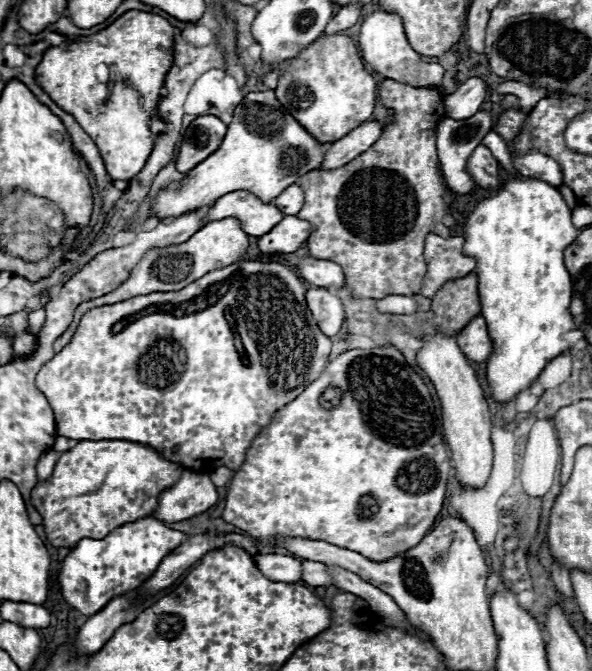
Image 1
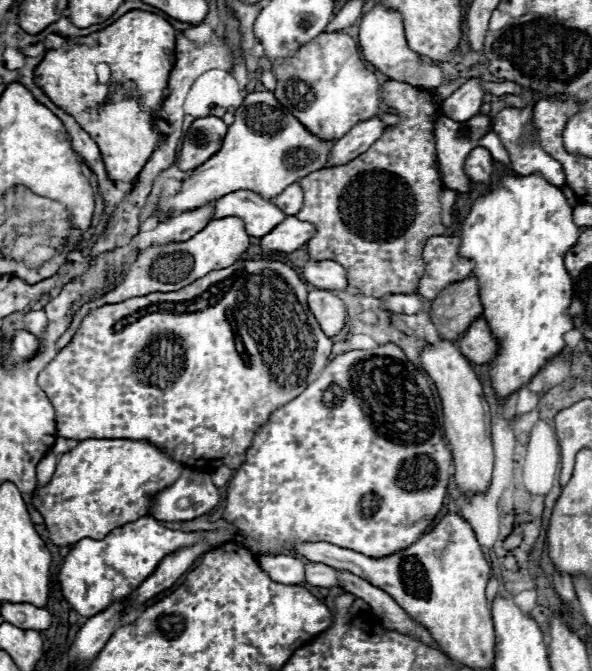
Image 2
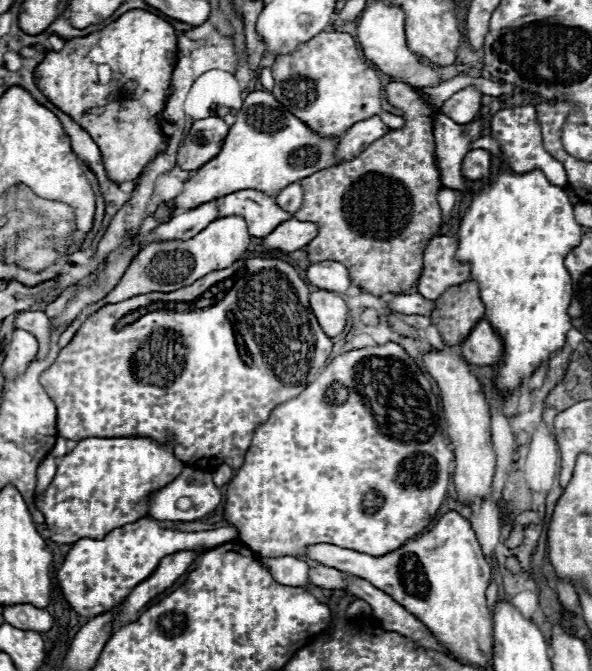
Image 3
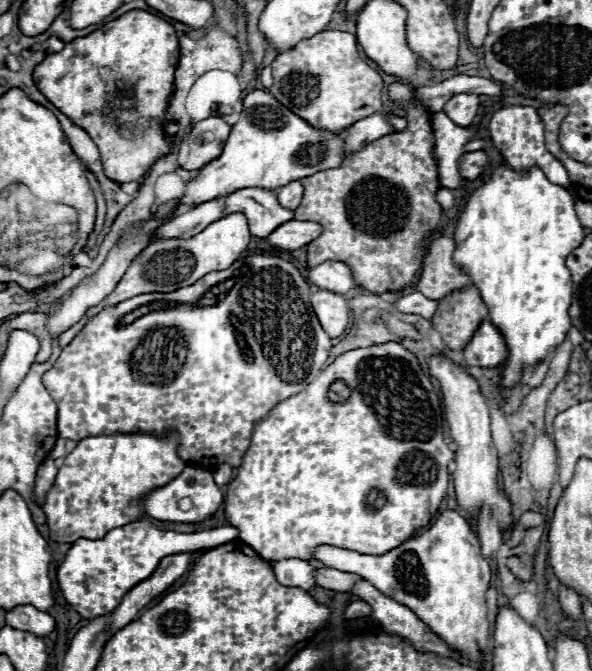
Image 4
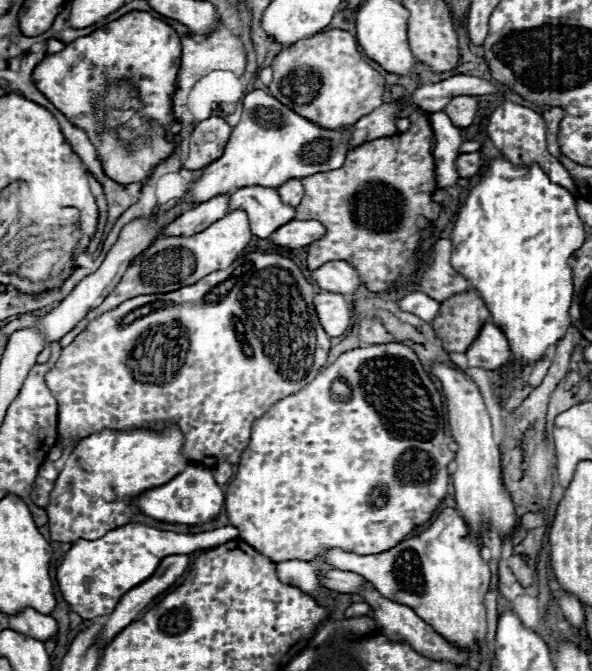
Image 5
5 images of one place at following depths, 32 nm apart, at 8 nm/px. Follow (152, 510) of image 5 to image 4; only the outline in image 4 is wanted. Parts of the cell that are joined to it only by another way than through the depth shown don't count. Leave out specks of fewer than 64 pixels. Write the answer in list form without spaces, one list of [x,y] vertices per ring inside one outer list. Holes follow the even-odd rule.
[[[186,466],[184,472],[180,476],[176,476],[172,482],[168,482],[162,488],[152,490],[146,498],[144,498],[144,506],[146,506],[146,514],[150,518],[156,520],[168,520],[168,522],[202,522],[206,518],[210,518],[218,506],[222,502],[222,492],[220,488],[214,484],[212,474],[202,470],[202,468],[194,468],[194,466]]]

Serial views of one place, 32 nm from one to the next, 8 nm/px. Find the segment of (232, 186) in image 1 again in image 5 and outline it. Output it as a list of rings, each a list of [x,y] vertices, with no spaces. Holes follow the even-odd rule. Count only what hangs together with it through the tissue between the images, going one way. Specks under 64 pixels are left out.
[[[254,90],[244,98],[244,110],[240,122],[234,126],[224,154],[210,162],[202,176],[194,180],[186,192],[186,200],[200,204],[218,194],[232,194],[234,188],[246,188],[248,184],[264,184],[264,188],[280,188],[284,180],[292,176],[312,176],[312,172],[336,170],[344,164],[348,154],[350,130],[326,130],[280,104],[264,90]]]

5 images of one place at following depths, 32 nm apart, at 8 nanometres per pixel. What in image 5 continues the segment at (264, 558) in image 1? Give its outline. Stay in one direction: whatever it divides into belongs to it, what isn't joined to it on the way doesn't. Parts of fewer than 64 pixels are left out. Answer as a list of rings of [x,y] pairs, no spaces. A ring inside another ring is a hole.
[[[302,560],[276,562],[276,574],[280,576],[280,580],[284,580],[284,584],[298,586],[300,590],[308,592],[310,596],[318,594],[320,584],[318,584],[316,570],[310,562],[302,562]]]

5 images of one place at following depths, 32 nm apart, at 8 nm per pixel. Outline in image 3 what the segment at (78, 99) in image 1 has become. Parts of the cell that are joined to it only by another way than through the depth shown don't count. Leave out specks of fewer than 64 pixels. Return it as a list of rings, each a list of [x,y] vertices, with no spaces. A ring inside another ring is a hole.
[[[130,10],[118,20],[108,24],[100,32],[92,32],[84,38],[74,38],[58,52],[48,52],[46,58],[36,66],[34,82],[44,92],[44,96],[58,106],[62,112],[72,116],[98,144],[102,152],[102,162],[106,174],[114,182],[138,180],[146,164],[164,150],[164,136],[158,130],[158,118],[164,110],[172,70],[176,66],[176,30],[160,16],[146,10]],[[98,64],[108,64],[112,68],[112,80],[108,84],[98,82]]]

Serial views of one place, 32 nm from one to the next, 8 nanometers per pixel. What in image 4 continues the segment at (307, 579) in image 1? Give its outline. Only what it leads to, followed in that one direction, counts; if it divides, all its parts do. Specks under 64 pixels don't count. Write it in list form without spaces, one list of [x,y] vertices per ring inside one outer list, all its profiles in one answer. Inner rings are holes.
[[[316,568],[314,570],[314,580],[316,580],[318,586],[328,588],[328,590],[350,592],[352,584],[356,580],[360,580],[360,576],[348,574],[348,572],[340,572],[340,570],[334,570],[334,568]]]

